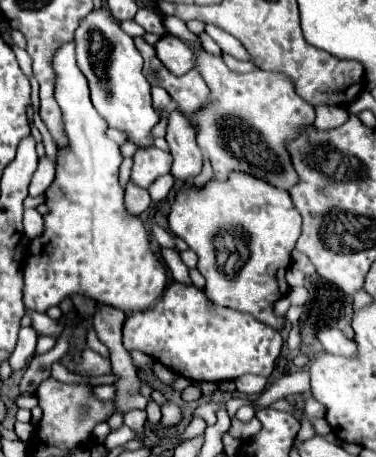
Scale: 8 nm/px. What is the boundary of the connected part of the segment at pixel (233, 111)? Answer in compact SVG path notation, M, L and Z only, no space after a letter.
M198 50L196 68L212 90L212 104L198 112L194 124L198 128L198 144L204 156L210 158L216 178L226 180L228 172L240 170L282 190L294 186L298 178L286 152L286 140L294 138L302 126L312 124L312 106L294 92L286 76L276 72L256 68L248 74L236 74L226 68L220 56L204 50Z

